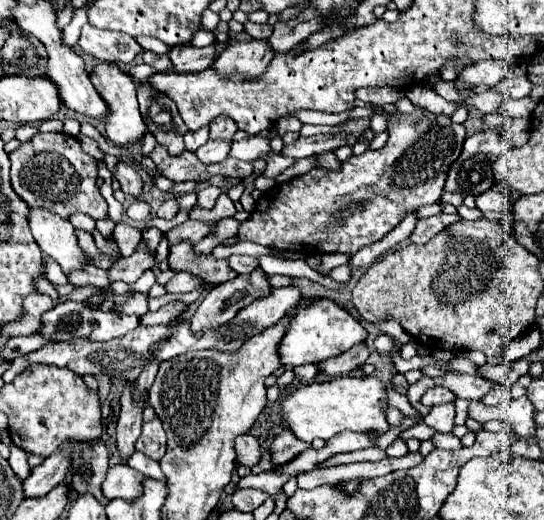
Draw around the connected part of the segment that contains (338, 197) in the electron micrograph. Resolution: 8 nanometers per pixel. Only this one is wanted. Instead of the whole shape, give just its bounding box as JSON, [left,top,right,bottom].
[239,98,465,254]

